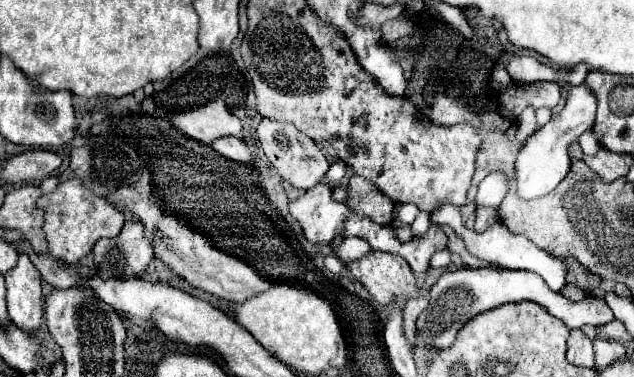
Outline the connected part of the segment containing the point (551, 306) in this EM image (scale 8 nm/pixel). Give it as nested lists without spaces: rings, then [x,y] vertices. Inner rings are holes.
[[[463,268],[457,272],[445,272],[439,282],[431,288],[431,298],[429,306],[425,312],[417,318],[417,346],[427,348],[427,346],[441,346],[443,350],[449,348],[461,330],[465,322],[475,318],[481,312],[493,310],[503,304],[511,302],[535,302],[543,306],[549,314],[555,318],[563,320],[569,328],[581,328],[585,324],[591,326],[601,326],[613,320],[613,312],[605,304],[605,300],[599,298],[585,298],[581,302],[571,302],[563,294],[553,292],[545,280],[535,274],[535,272],[525,272],[525,270],[495,270],[495,268]]]

